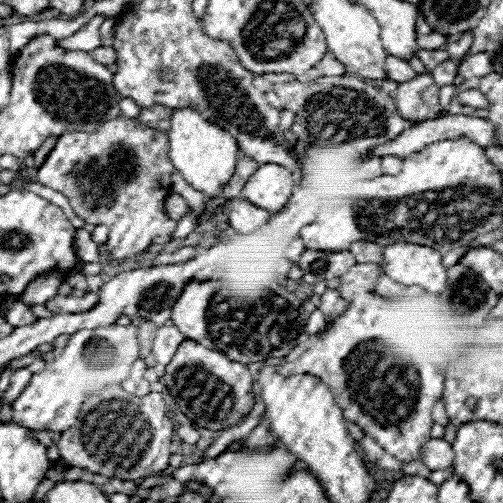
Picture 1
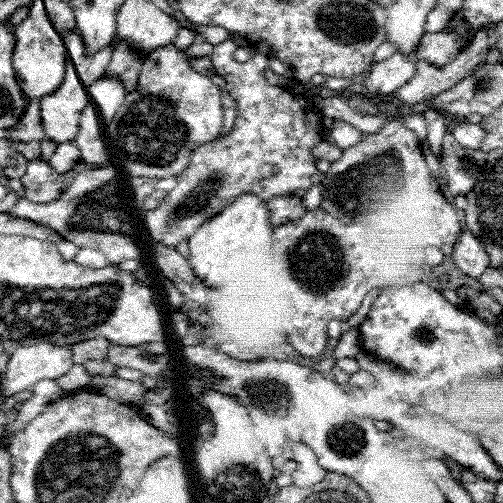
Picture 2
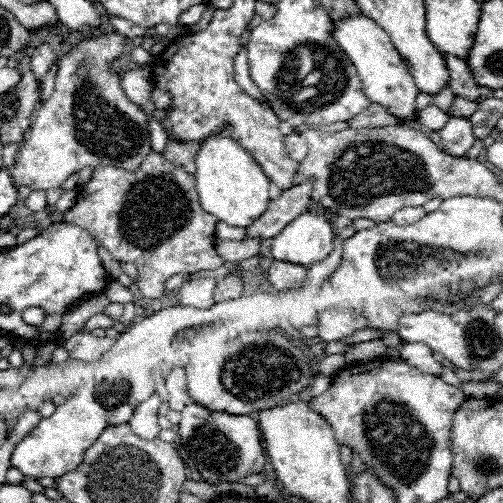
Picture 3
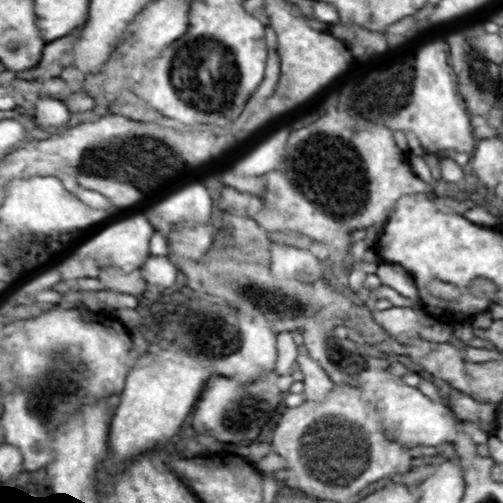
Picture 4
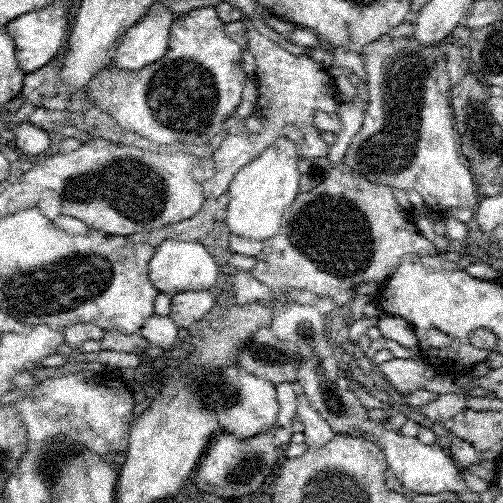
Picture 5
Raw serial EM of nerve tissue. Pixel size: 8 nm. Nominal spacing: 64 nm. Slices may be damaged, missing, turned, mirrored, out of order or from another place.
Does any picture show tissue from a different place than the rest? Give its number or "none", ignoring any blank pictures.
none

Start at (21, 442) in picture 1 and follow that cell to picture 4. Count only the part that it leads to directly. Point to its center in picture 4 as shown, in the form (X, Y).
(442, 493)

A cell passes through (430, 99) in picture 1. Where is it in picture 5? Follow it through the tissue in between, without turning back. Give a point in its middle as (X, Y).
(31, 139)

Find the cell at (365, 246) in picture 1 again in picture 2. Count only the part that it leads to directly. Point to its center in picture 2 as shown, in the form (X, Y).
(91, 350)

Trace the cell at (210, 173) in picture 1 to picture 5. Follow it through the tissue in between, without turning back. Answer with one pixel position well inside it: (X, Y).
(259, 193)

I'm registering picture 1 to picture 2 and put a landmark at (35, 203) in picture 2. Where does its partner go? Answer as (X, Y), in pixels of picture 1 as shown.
(426, 112)

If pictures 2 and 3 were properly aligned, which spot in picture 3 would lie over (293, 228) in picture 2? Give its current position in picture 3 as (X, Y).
(178, 176)

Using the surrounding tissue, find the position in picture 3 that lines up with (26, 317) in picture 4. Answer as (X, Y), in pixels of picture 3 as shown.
(433, 374)

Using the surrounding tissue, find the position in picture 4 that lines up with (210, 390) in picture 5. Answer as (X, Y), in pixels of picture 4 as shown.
(209, 336)

